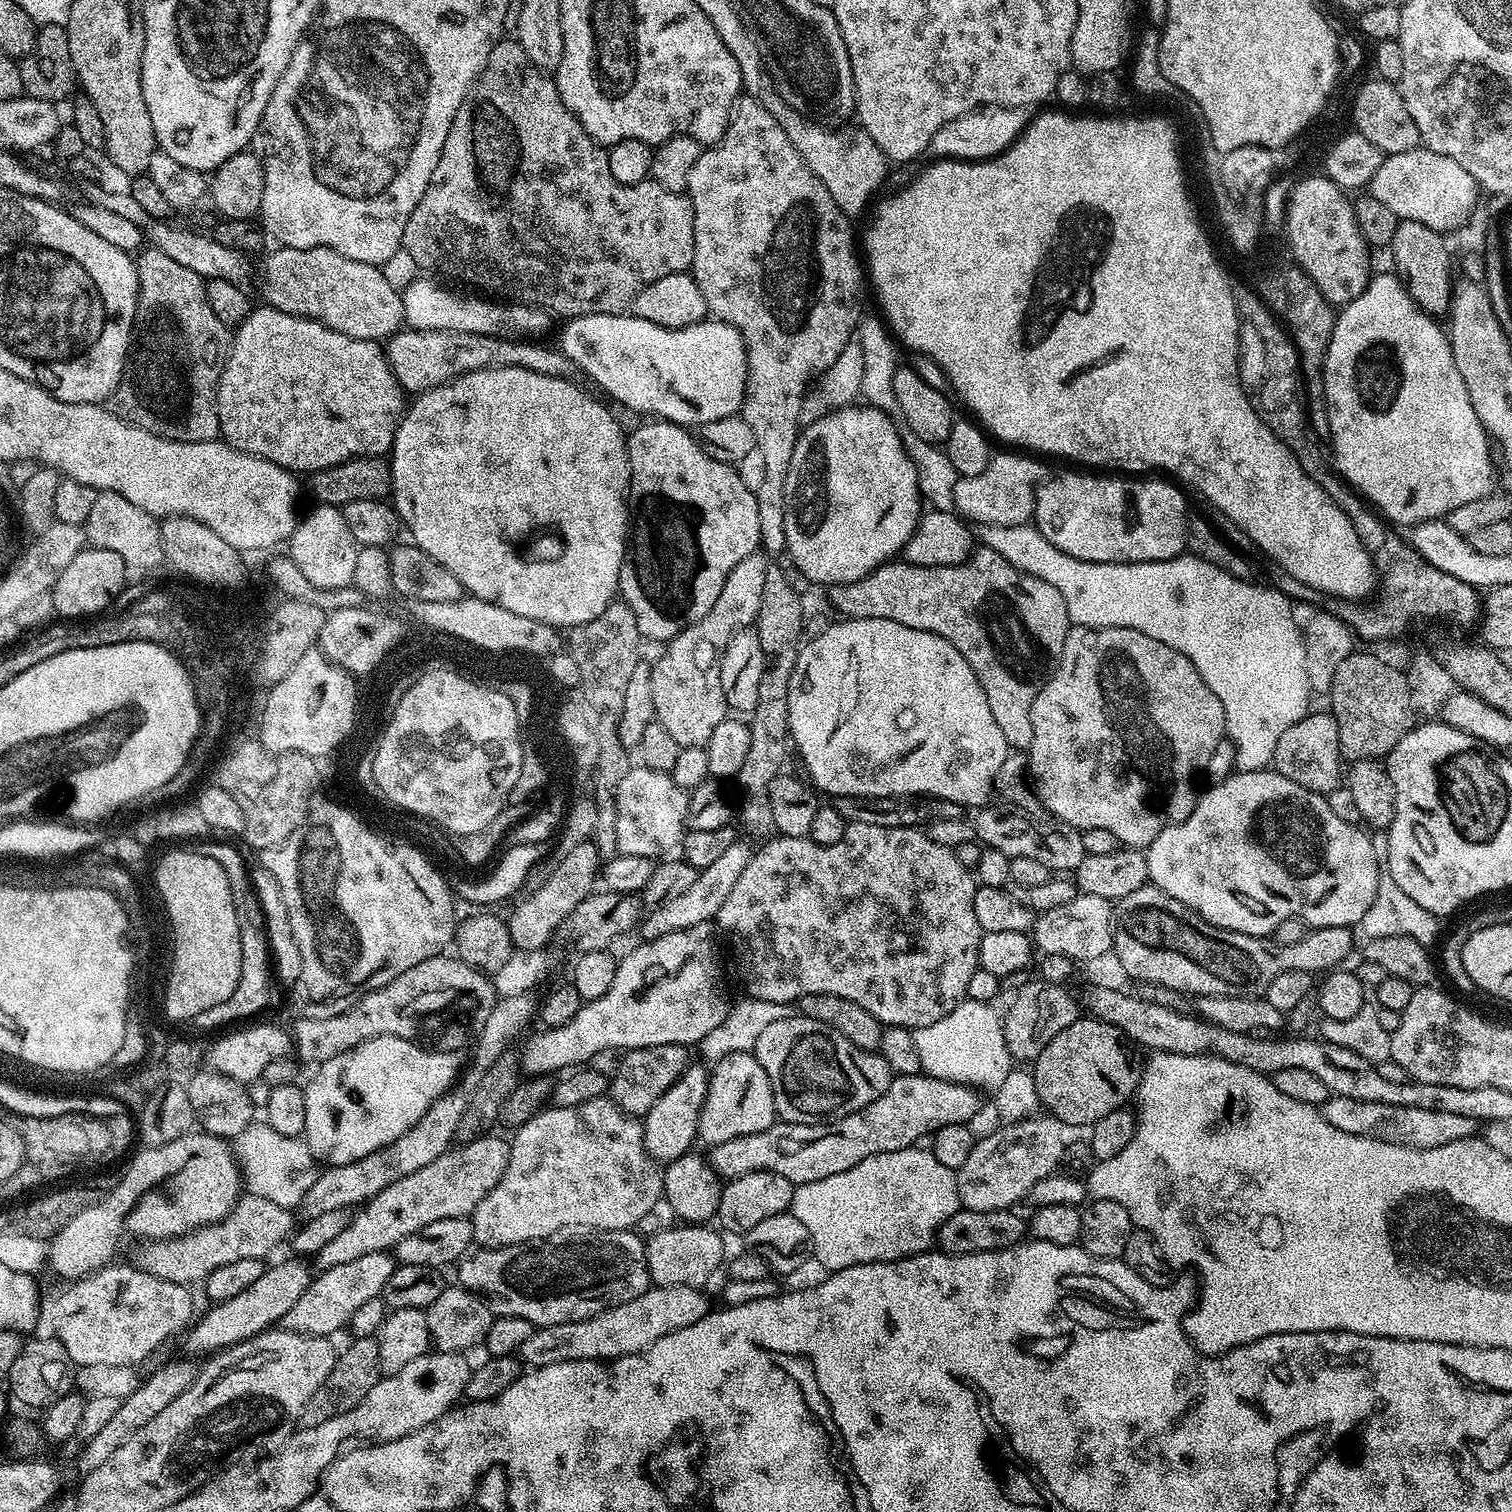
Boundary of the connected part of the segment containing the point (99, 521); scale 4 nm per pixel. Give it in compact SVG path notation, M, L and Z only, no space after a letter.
M97 491L90 518L86 518L82 527L91 547L114 550L114 554L118 554L118 558L122 558L122 562L133 573L148 572L165 563L157 517L146 514L146 510L138 510L138 506L134 506L134 502L127 498L122 498L122 494Z

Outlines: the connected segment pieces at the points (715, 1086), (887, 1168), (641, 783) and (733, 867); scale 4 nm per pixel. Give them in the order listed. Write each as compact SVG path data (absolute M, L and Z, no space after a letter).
M752 1052L730 1054L711 1065L706 1100L702 1102L696 1131L701 1145L730 1142L730 1138L742 1138L742 1134L758 1134L777 1120L770 1078L766 1078L766 1070L762 1070Z
M920 1147L874 1154L842 1174L796 1185L790 1211L810 1230L812 1256L824 1270L903 1260L936 1244L940 1227L962 1205L955 1171L942 1166L927 1147Z
M644 767L641 772L633 770L631 774L630 780L621 784L621 799L616 804L617 850L622 855L663 857L684 839L688 822L688 792L674 782L671 772Z
M737 842L727 847L721 857L717 858L714 863L705 868L699 869L696 874L694 886L686 890L679 898L674 898L670 902L662 902L662 906L651 909L641 919L638 925L639 939L641 941L653 940L667 932L674 930L686 930L686 926L698 926L699 924L709 923L717 914L726 900L730 890L734 890L734 882L738 882L738 874L746 870L746 862L750 862L753 847Z

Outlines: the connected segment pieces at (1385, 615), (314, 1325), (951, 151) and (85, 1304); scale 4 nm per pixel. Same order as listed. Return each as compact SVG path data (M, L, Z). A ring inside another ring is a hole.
M1389 533L1380 549L1373 553L1377 577L1380 579L1382 595L1370 606L1369 601L1335 597L1332 612L1347 624L1362 641L1385 642L1399 637L1398 630L1407 628L1408 623L1416 618L1444 618L1460 626L1475 625L1482 614L1482 598L1479 591L1466 582L1461 582L1453 575L1445 574L1436 566L1422 558L1414 550L1411 541Z
M375 1252L357 1258L354 1262L342 1262L342 1266L330 1266L330 1270L313 1275L308 1283L306 1294L294 1302L290 1314L286 1314L282 1324L287 1331L297 1332L306 1336L331 1337L370 1298L380 1296L386 1286L390 1274L394 1274L397 1261L388 1252Z
M1033 105L1016 108L988 108L968 113L964 116L946 123L942 129L938 130L930 140L925 152L925 157L930 160L937 159L964 159L969 162L978 162L982 159L991 159L993 156L1000 155L1017 139L1028 126L1029 122L1035 119L1036 110Z
M113 1262L91 1276L69 1283L52 1308L55 1339L66 1346L73 1365L128 1368L140 1364L171 1336L179 1337L193 1323L191 1291L185 1285L166 1282L131 1263L120 1263Z

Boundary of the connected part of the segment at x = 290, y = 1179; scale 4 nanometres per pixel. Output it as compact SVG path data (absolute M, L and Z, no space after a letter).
M254 1122L242 1134L234 1137L234 1151L242 1173L242 1184L251 1195L258 1198L267 1198L283 1208L299 1209L302 1198L306 1198L306 1190L314 1186L318 1175L318 1161L312 1157L312 1152L303 1138L286 1137L278 1134L267 1122Z

